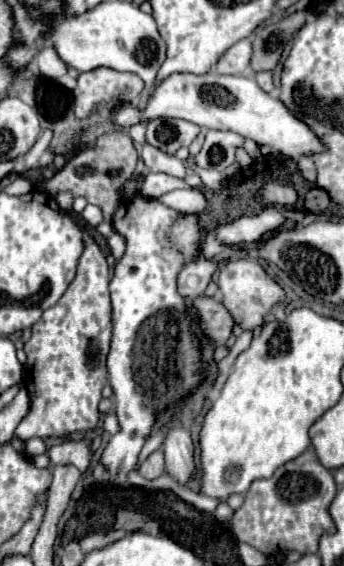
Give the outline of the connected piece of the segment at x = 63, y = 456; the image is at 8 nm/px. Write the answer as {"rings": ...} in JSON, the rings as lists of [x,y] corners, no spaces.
{"rings":[[[64,440],[60,444],[54,444],[48,450],[50,468],[56,468],[60,464],[74,464],[80,472],[84,472],[90,466],[90,442],[74,442]]]}

